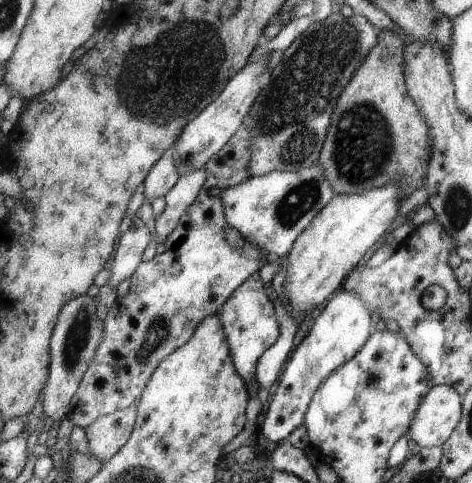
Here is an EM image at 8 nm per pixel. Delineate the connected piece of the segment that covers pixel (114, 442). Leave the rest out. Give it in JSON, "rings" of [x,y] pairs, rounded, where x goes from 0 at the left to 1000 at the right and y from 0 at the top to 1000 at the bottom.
{"rings":[[[290,839],[212,861],[178,886],[189,942],[210,957],[235,952],[273,911],[290,865]]]}

